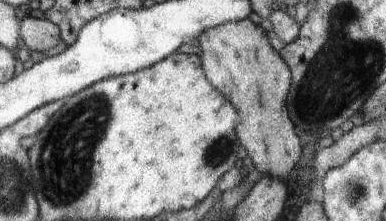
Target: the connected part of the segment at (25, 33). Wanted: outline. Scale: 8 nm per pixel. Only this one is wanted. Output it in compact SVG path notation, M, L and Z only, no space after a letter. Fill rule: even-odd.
M31 16L20 21L20 40L30 52L38 51L43 54L62 41L57 25L46 18L35 19Z

